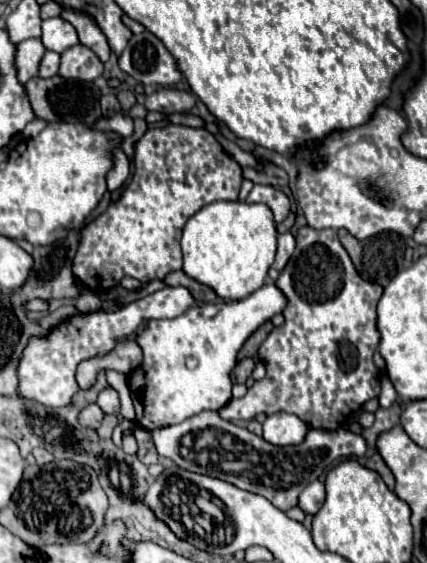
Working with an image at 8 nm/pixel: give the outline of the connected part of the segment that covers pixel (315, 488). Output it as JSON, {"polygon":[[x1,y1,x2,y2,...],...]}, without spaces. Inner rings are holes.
{"polygon":[[315,480,299,494,299,504,297,506,305,514,315,514,319,510,319,506,323,504,323,500,325,500,325,486,323,486,321,480]]}

